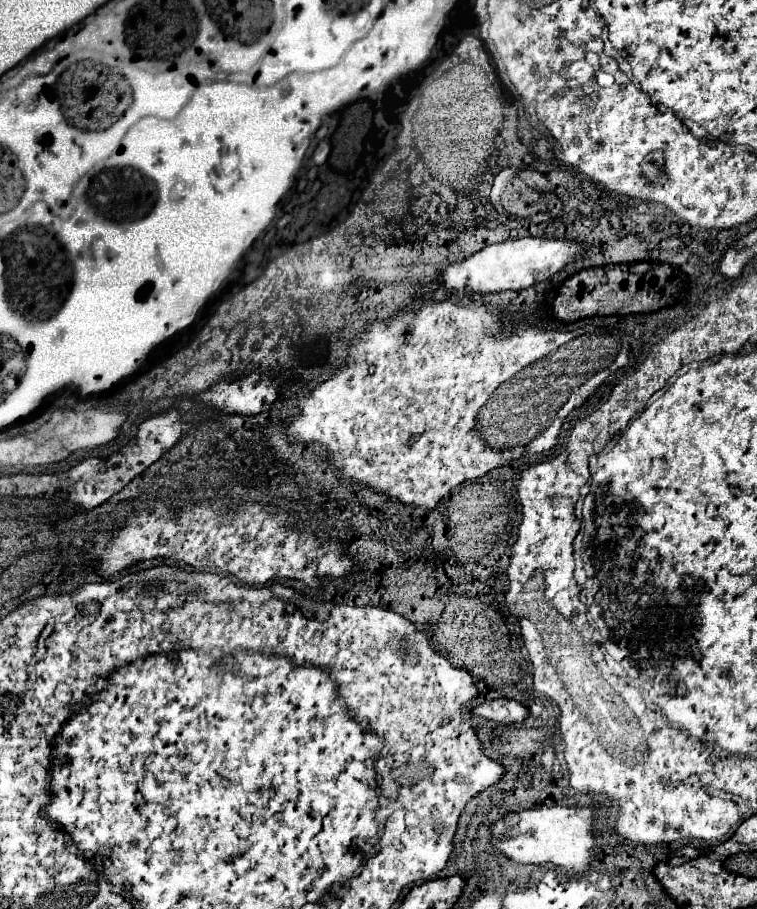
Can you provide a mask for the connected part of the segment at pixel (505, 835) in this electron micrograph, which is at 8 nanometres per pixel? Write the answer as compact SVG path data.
M539 806L507 814L491 826L491 844L509 860L519 864L555 864L569 872L581 874L593 860L595 838L591 832L591 808L565 808L565 806Z

